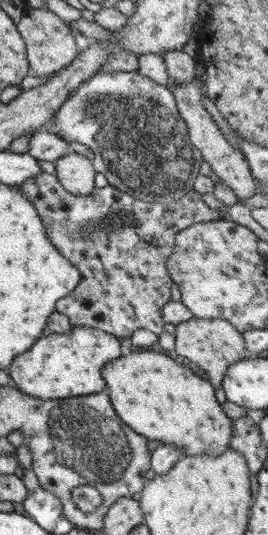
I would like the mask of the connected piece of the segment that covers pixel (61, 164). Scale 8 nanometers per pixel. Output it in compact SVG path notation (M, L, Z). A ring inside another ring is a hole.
M58 157L53 161L56 180L71 195L84 196L94 188L92 162L81 157Z

